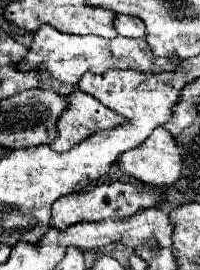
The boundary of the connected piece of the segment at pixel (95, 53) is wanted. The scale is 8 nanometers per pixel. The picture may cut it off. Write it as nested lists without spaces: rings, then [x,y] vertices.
[[[45,24],[33,34],[29,46],[29,60],[21,64],[21,70],[45,70],[59,82],[77,84],[85,72],[105,72],[111,68],[131,68],[141,72],[171,72],[179,66],[179,62],[181,62],[179,56],[171,56],[171,58],[153,56],[145,38],[115,36],[107,40],[101,36],[71,36],[71,34],[61,34],[53,26]]]

